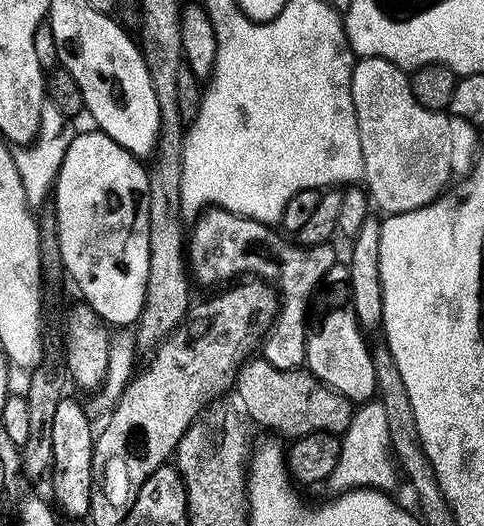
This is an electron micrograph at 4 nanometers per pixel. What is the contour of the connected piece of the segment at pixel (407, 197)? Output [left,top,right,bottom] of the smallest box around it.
[351,57,451,215]

